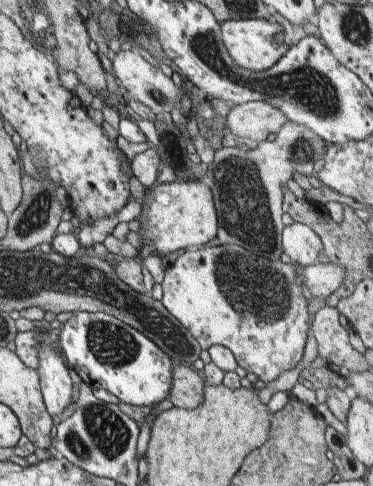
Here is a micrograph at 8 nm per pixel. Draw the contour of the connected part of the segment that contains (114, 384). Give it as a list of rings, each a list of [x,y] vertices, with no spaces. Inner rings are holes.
[[[74,312],[63,325],[57,342],[66,363],[81,377],[83,384],[89,384],[93,389],[107,389],[130,406],[155,406],[163,399],[167,399],[172,380],[174,361],[154,341],[145,337],[143,333],[131,327],[128,323],[105,312]]]

